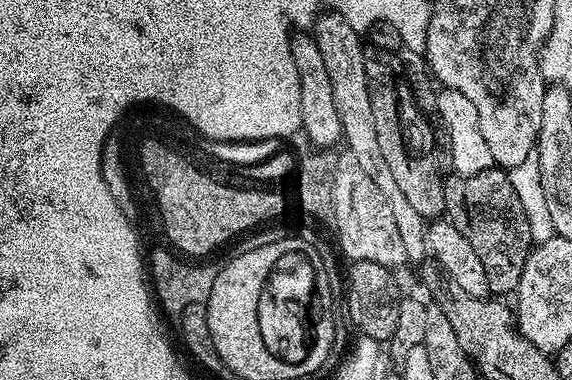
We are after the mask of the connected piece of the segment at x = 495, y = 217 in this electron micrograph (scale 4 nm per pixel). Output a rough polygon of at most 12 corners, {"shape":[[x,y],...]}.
{"shape":[[508,172],[449,175],[447,219],[490,294],[516,294],[535,242]]}

